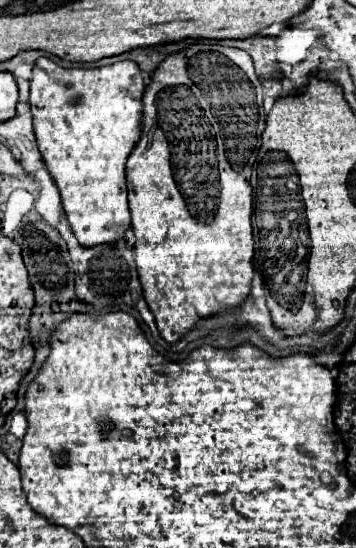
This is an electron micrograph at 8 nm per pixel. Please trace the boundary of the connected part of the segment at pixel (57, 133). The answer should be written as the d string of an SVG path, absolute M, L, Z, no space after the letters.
M40 58L34 66L34 78L30 80L30 108L34 116L38 150L46 164L46 170L62 194L66 218L80 246L92 248L100 244L114 244L122 240L124 232L130 228L130 210L126 198L126 160L142 136L144 88L146 86L142 72L130 60L92 70L60 68L48 58Z

